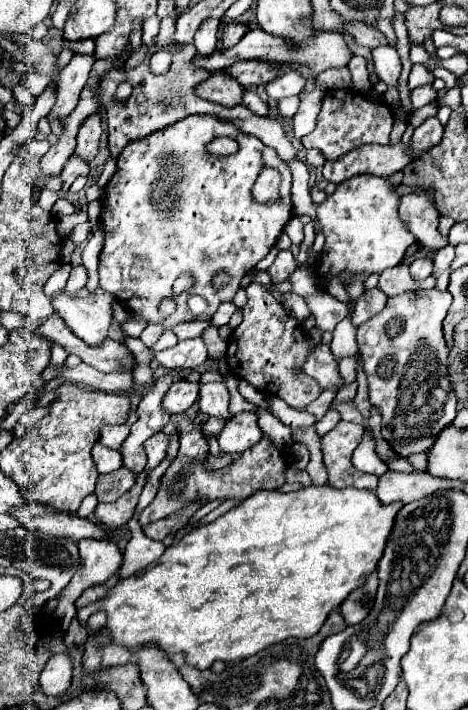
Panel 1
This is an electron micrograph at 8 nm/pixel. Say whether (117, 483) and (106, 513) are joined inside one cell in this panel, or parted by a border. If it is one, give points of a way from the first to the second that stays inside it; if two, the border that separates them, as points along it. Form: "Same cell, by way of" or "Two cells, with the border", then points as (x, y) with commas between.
Two cells, with the border (97, 503), (116, 502), (120, 496), (123, 496), (128, 490), (132, 489), (132, 486), (136, 483), (137, 475)

